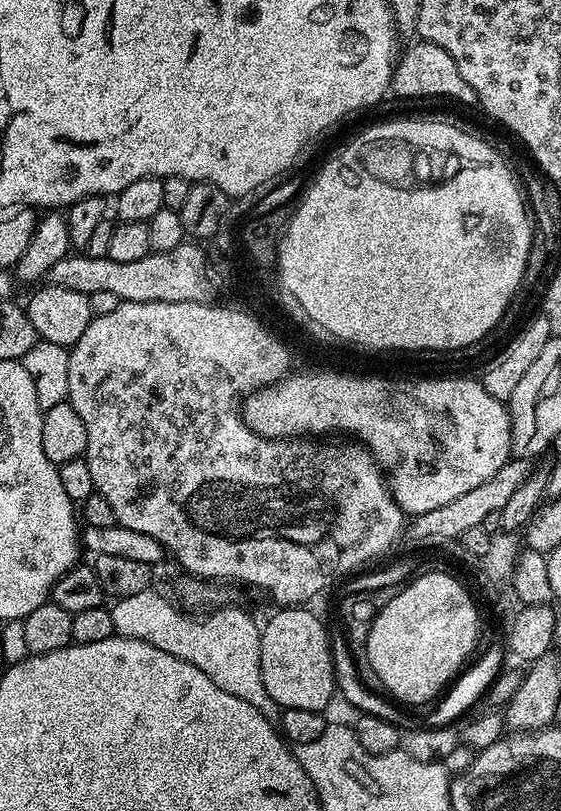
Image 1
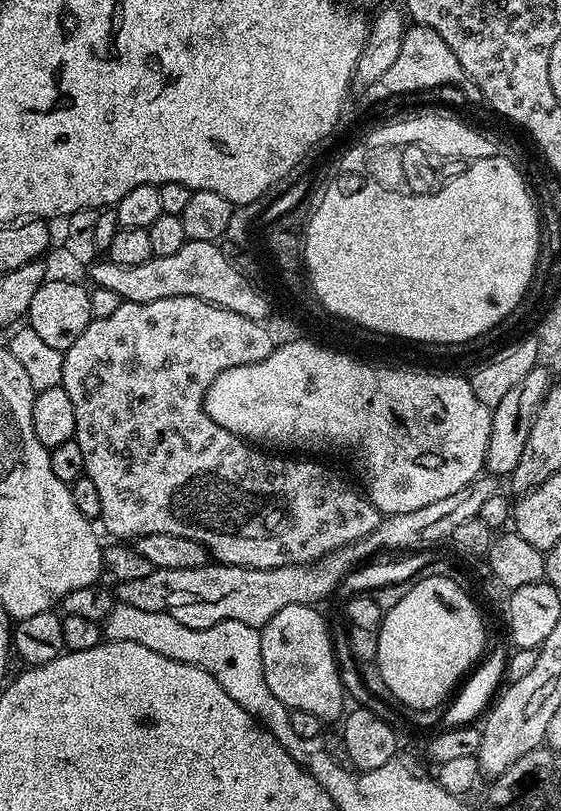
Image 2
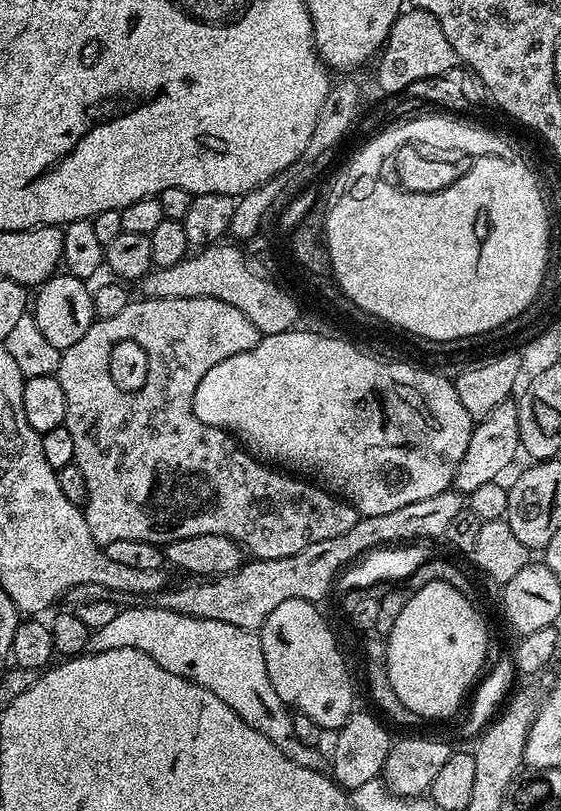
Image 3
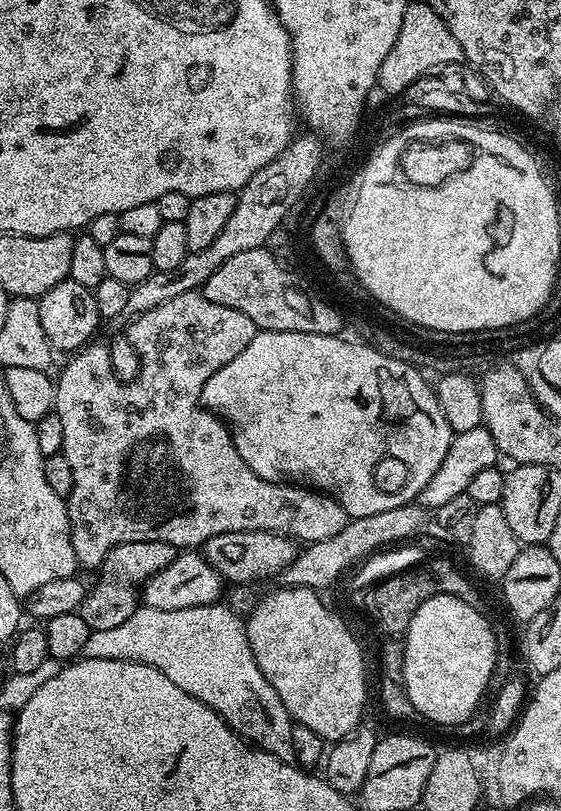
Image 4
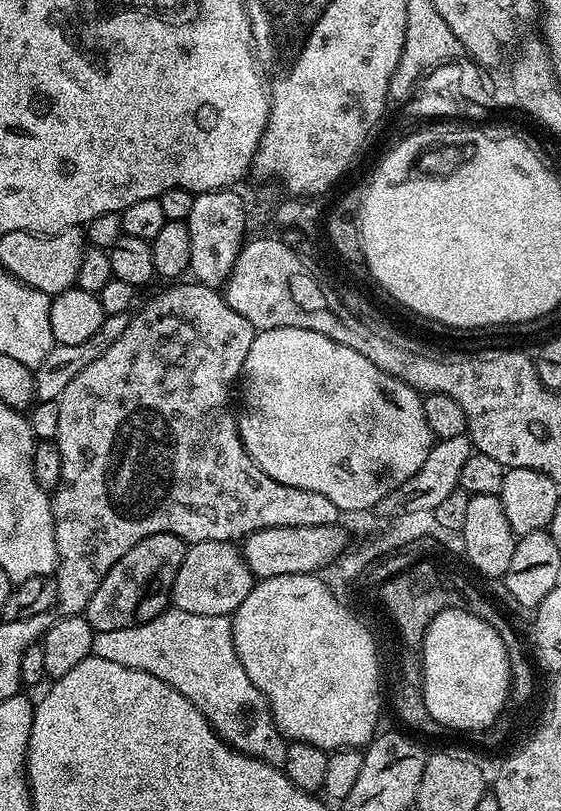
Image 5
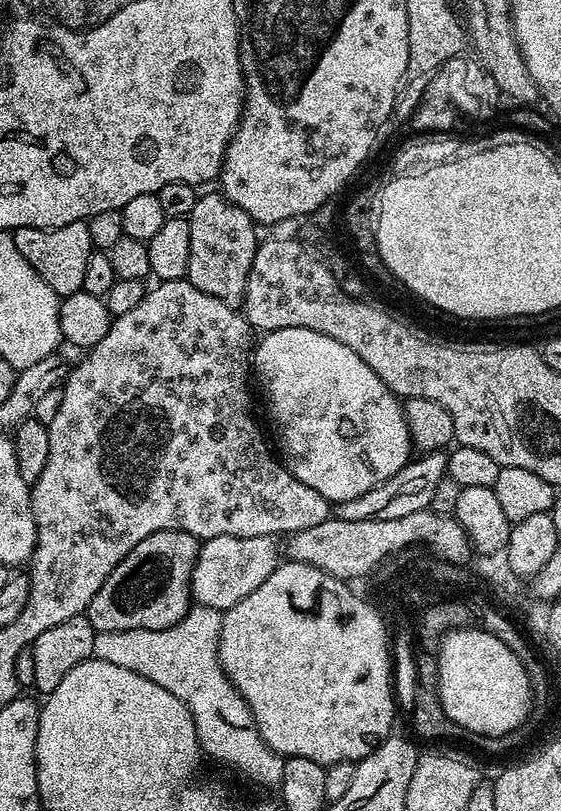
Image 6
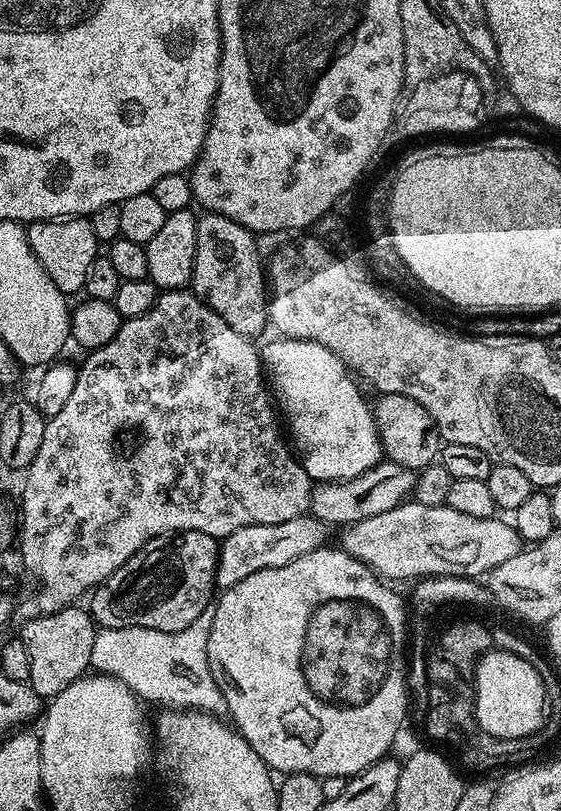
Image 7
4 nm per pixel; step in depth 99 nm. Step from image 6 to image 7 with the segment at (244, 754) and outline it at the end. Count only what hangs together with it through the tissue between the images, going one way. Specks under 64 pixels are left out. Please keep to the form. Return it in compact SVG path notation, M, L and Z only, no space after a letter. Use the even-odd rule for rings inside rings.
M207 611L181 632L150 630L142 626L100 628L94 638L94 651L90 654L92 668L101 676L118 678L145 701L157 700L158 703L164 704L160 706L173 706L178 710L195 710L209 714L223 713L225 711L224 696L220 692L220 687L214 682L214 674L210 670L210 662L208 661L211 621L211 611Z

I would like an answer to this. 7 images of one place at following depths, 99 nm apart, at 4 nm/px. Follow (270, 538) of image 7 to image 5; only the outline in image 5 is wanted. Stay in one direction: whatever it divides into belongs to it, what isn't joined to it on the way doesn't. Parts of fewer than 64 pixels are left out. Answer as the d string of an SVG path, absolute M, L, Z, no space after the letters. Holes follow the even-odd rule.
M226 540L198 542L185 551L182 566L178 566L178 574L174 574L170 604L186 614L231 617L236 608L242 606L242 598L246 598L253 583L254 577L246 566L243 551L235 543Z

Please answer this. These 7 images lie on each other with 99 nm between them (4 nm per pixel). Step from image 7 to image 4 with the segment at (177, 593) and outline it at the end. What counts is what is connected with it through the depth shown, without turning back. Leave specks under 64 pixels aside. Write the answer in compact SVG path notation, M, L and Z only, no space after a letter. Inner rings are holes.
M126 542L122 546L114 546L99 569L100 581L91 585L90 591L80 603L82 622L92 630L110 630L118 626L134 614L142 600L142 588L147 580L158 570L170 566L178 555L178 549L166 542Z

